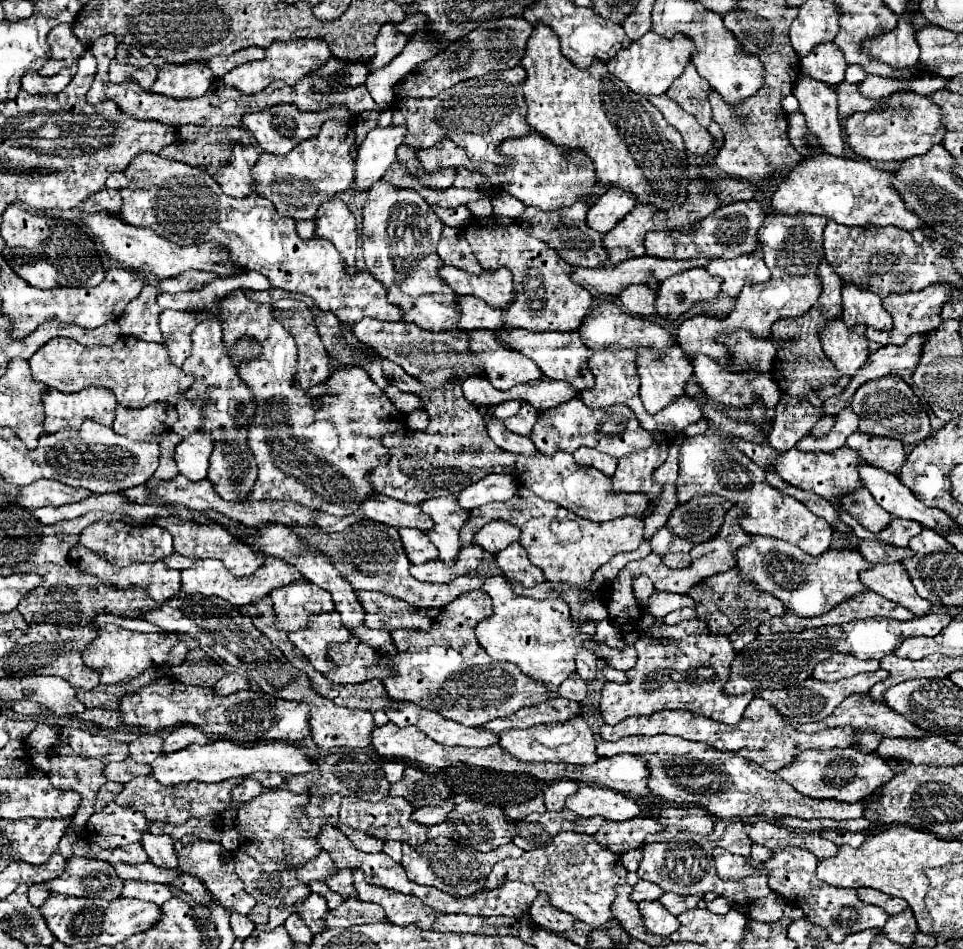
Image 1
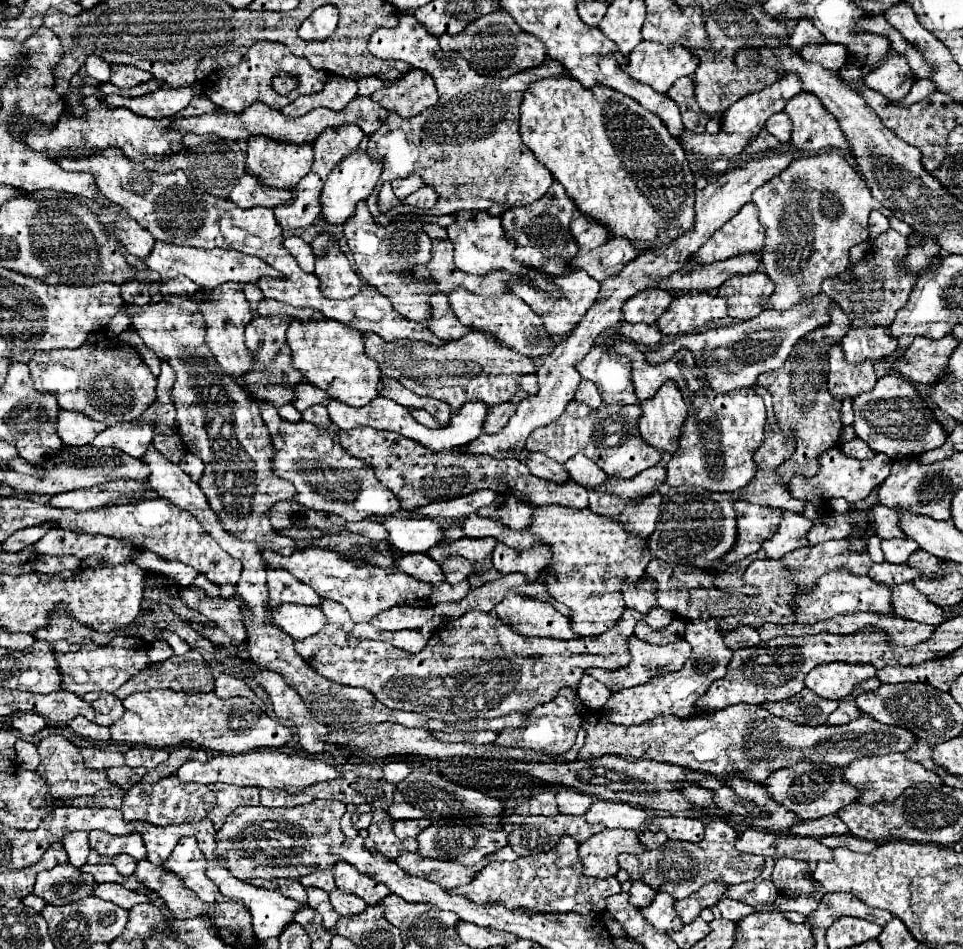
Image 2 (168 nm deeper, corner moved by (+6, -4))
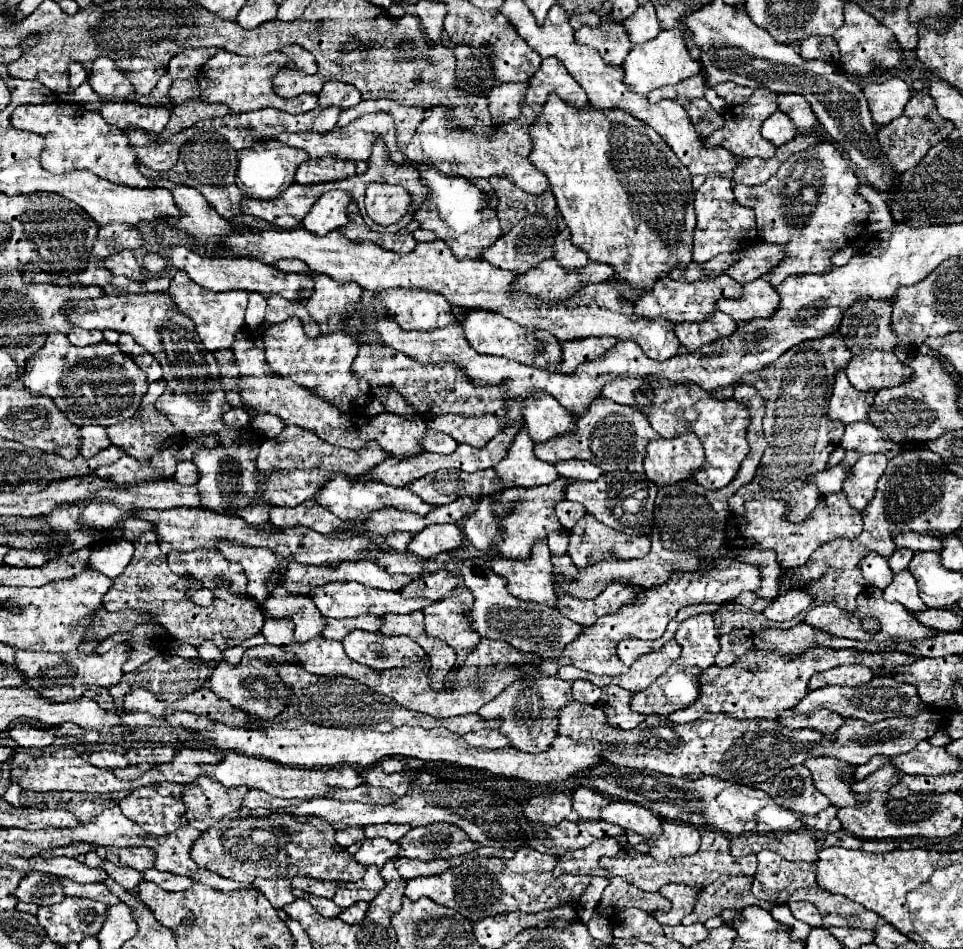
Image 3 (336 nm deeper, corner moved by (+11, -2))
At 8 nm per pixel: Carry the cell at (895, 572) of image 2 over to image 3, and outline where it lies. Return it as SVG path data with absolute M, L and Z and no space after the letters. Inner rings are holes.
M900 571L900 575L894 575L894 581L884 589L884 599L902 603L910 613L926 611L926 605L918 595L916 579L908 571Z

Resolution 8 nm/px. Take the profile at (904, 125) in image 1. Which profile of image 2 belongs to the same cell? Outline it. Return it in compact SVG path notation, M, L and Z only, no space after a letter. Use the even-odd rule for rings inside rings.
M803 91L797 97L793 97L787 103L785 113L793 121L789 145L797 153L805 153L805 151L815 153L831 147L841 149L843 153L851 153L851 145L837 120L813 93Z

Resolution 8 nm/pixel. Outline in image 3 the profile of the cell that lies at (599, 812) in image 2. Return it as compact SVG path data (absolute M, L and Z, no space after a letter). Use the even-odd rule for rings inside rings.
M614 801L604 811L600 811L604 821L620 825L622 829L632 829L634 833L648 839L658 839L662 835L662 821L642 805L630 801Z

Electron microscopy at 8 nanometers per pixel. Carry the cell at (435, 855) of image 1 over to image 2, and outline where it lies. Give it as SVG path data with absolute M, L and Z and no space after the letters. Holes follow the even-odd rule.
M403 853L395 861L409 875L415 875L415 877L421 877L421 879L429 879L429 881L441 885L443 889L455 889L459 885L467 885L469 881L473 881L473 877L487 863L491 863L493 859L495 859L493 855L487 855L485 859L481 859L479 863L475 863L471 869L465 867L463 863L455 861L455 859L451 859L451 861L439 861L439 859L421 857L419 853Z

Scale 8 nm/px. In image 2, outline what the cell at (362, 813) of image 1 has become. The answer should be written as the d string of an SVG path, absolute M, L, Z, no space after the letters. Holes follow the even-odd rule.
M375 809L373 811L373 821L369 825L369 837L375 843L375 849L383 853L387 859L397 859L403 851L417 851L417 841L415 839L399 839L393 833L393 819L385 809Z

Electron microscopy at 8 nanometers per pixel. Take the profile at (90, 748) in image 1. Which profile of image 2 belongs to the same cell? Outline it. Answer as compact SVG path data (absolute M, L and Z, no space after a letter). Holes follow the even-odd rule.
M83 747L81 755L85 759L85 765L89 769L95 769L95 771L103 771L103 769L109 769L109 767L125 763L123 753L117 753L117 751L101 751L101 749Z

